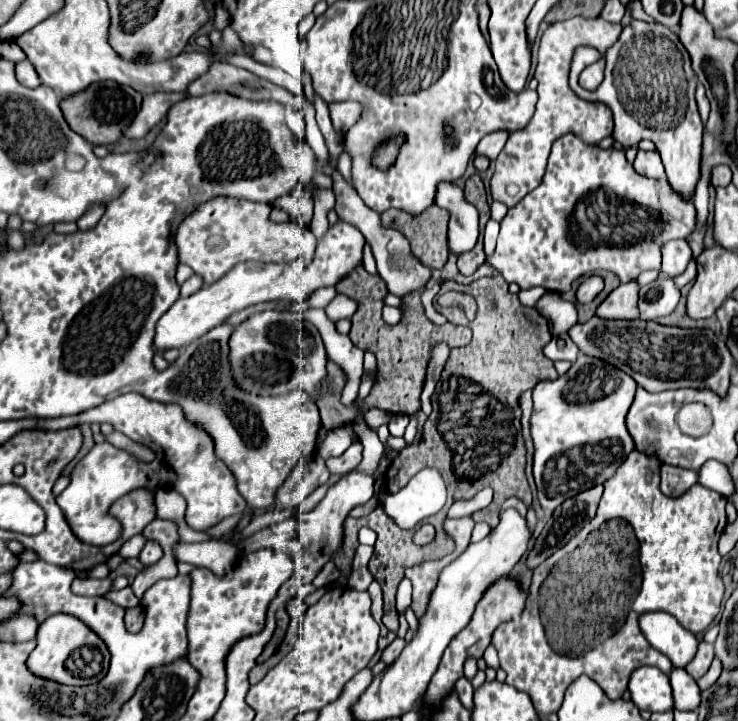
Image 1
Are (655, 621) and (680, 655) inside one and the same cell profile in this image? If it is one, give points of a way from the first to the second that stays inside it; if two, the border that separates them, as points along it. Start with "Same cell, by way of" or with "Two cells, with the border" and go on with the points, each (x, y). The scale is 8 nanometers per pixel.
Same cell, by way of (679, 656)

